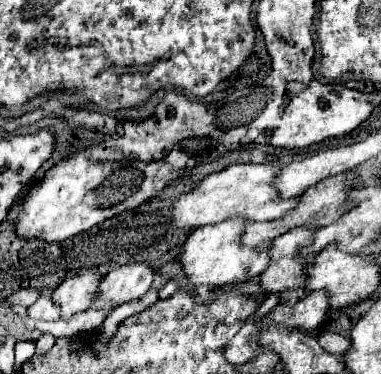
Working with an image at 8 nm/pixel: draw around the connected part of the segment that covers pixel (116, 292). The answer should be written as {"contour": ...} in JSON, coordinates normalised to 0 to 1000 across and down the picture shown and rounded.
{"contour":[[[336,701],[289,717],[268,743],[262,791],[241,824],[268,824],[283,807],[299,818],[367,797],[404,754],[404,722],[383,701]]]}

